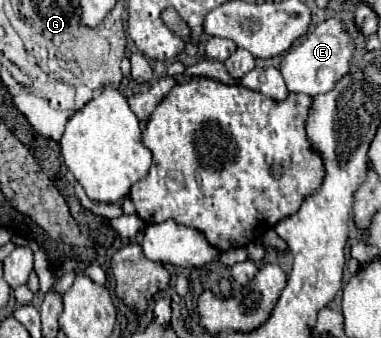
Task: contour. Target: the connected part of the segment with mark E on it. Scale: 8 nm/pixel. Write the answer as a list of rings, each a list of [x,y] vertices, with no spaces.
[[[330,17],[322,23],[318,23],[314,31],[306,33],[302,37],[300,45],[292,47],[282,57],[280,71],[282,71],[282,77],[286,81],[288,91],[290,93],[304,93],[304,95],[314,97],[314,95],[320,95],[320,93],[326,93],[326,91],[334,89],[338,79],[342,79],[350,71],[352,53],[354,53],[352,37],[350,37],[344,21],[340,21],[336,17]]]

